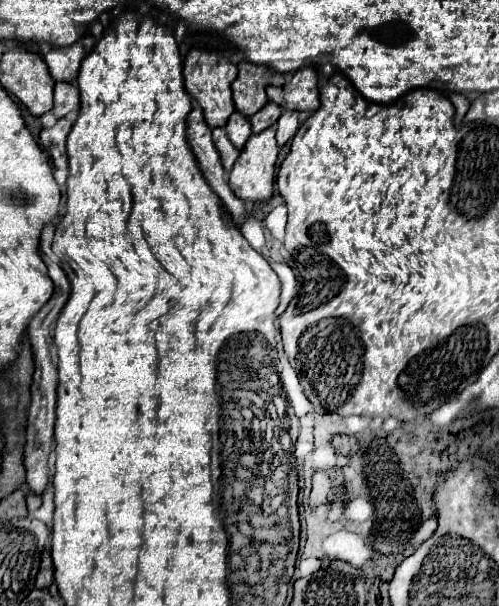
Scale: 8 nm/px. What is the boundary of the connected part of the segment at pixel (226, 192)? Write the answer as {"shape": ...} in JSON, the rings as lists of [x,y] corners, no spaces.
{"shape":[[[197,105],[193,107],[193,111],[187,117],[187,139],[189,139],[189,145],[203,169],[207,183],[221,197],[221,201],[227,205],[237,227],[241,227],[243,221],[251,215],[251,211],[245,207],[245,201],[241,201],[233,195],[233,191],[225,179],[225,169],[221,163],[219,151],[215,149],[213,139],[211,139],[211,127],[207,125],[207,121],[203,121],[203,111]]]}

